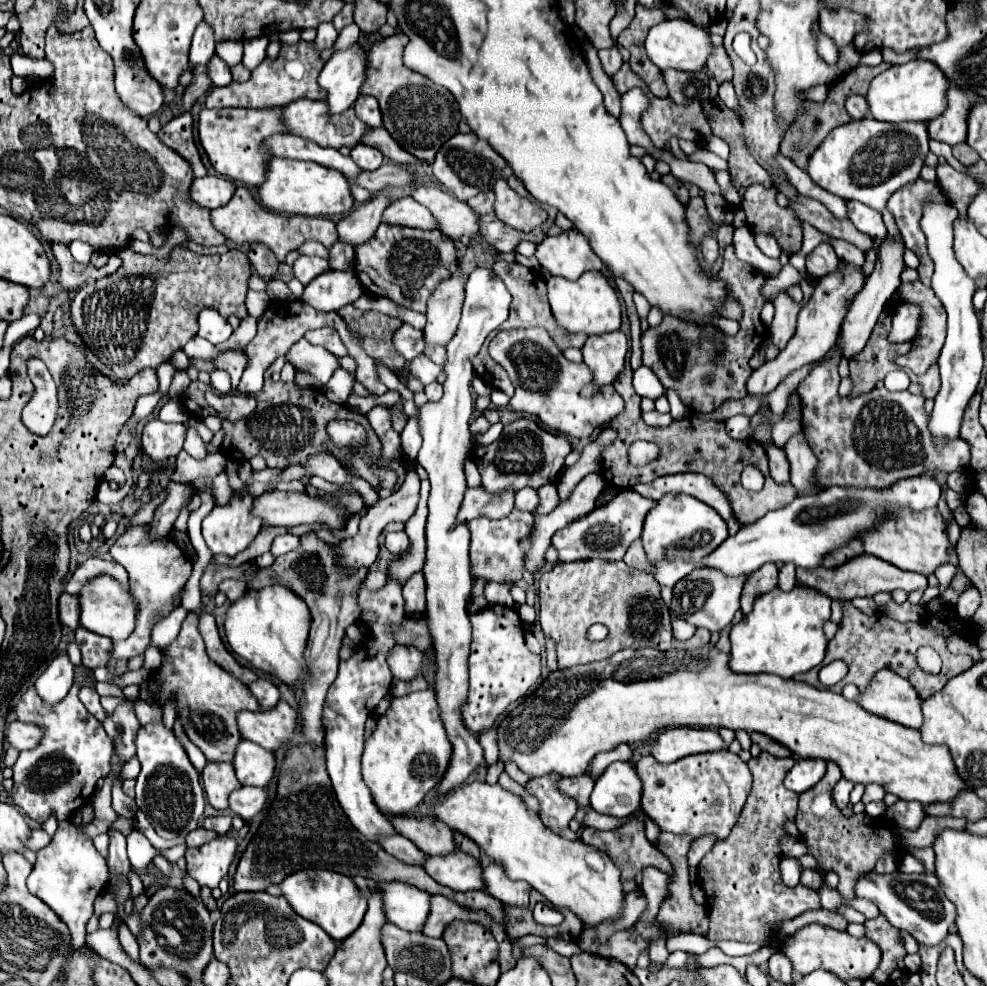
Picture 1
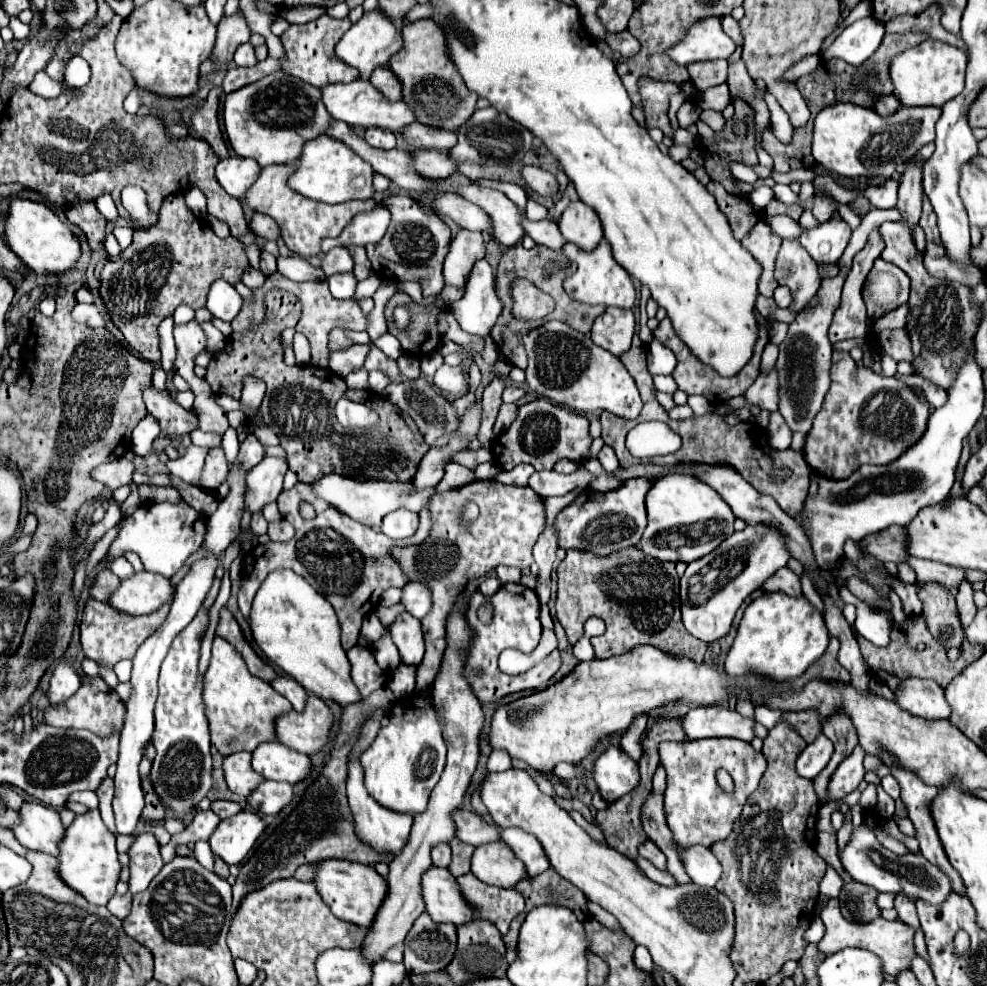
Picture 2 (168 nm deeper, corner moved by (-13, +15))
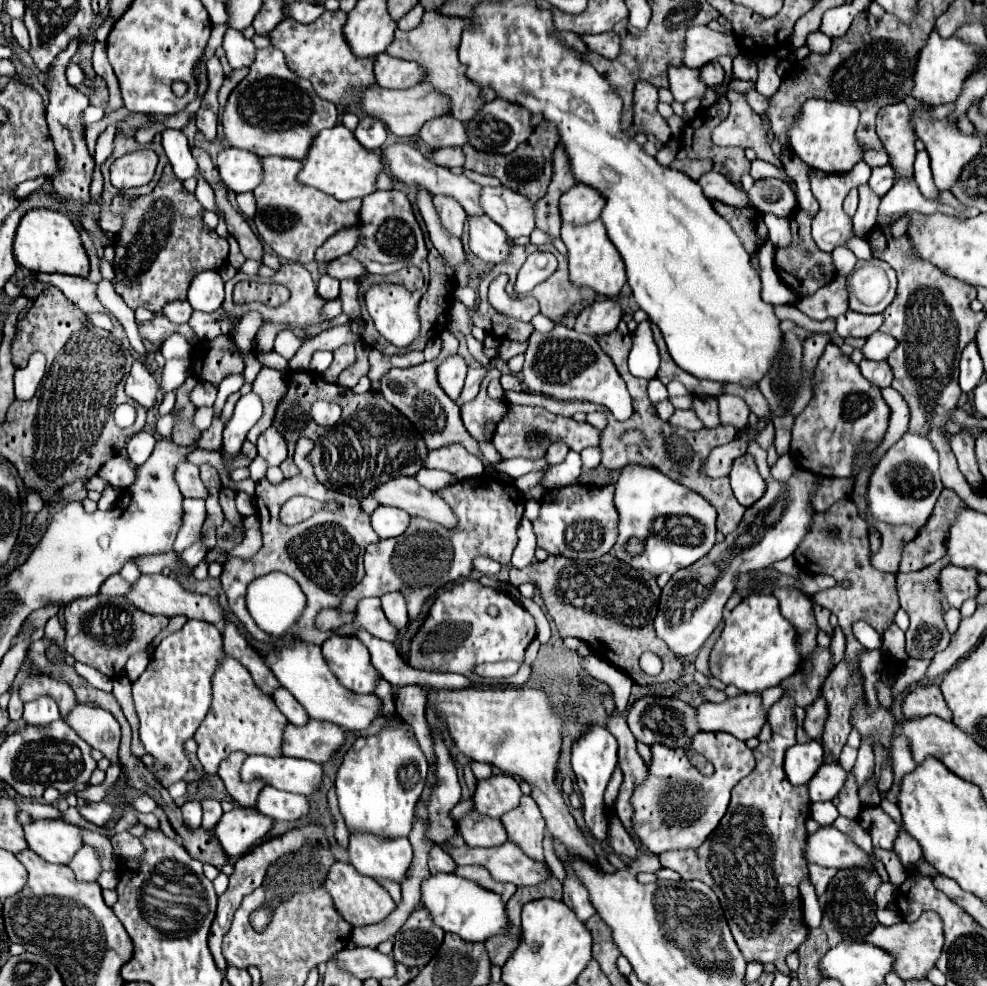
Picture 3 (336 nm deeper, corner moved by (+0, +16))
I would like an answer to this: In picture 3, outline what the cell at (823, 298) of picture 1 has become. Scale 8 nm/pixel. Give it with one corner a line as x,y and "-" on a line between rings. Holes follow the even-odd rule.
724,394
718,398
718,404
720,404
722,424
732,424
738,430
746,426
750,408
748,408
748,404
744,404
744,400
740,400
738,396
732,396
732,394

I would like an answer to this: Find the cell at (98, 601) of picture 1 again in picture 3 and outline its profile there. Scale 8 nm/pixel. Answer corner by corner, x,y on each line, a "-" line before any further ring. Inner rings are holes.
150,574
150,576
140,576
130,592
126,594
128,602
136,604
136,608
148,612
148,614
162,614
162,616
178,616
184,614
188,618
198,618
198,620
206,620
212,624
218,624
220,620
224,620
224,610
220,608
220,604
208,596
200,596
200,594
192,594
186,592
172,576
164,576
164,574

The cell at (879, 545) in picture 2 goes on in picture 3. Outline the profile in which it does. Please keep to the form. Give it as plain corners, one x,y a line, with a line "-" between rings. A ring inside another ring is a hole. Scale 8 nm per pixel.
944,490
940,494
936,508
928,518
928,522
924,524
924,528
920,528
916,538
904,544
904,552
900,560
902,572
922,570
934,564
936,560
940,560
940,556
944,556
944,540
948,528
956,518
956,510
962,506
964,502
952,490

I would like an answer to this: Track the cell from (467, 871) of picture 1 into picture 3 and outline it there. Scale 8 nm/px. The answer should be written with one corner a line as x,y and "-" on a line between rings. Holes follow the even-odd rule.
504,842
494,848
452,848
450,856
460,866
482,866
496,882
512,882
516,886
532,886
546,880
550,870
530,860
514,842

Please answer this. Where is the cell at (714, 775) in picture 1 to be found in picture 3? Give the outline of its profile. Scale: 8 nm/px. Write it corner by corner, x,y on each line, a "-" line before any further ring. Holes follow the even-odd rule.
698,732
692,742
692,750
702,754
714,764
714,776
704,778
688,758
686,748
668,748
664,744
652,744
652,764
648,768
648,780
636,788
632,796
634,806
634,830
642,846
652,854
668,850
700,848
708,834
718,826
724,816
730,790
752,772
752,750
724,732

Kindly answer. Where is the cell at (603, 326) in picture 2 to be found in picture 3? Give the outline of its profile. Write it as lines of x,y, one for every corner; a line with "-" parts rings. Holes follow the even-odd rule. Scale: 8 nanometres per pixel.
598,300
578,314
576,332
590,336
608,336
618,328
620,318
622,310
616,300

